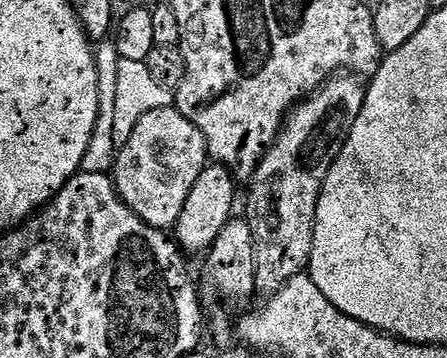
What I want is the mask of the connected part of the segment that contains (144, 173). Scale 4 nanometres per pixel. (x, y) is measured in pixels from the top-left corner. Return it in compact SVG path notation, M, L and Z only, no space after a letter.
M175 106L156 109L138 122L130 140L118 148L115 167L110 175L116 181L116 192L119 196L124 192L134 192L128 196L136 206L134 214L138 214L142 222L146 222L151 228L172 230L182 214L182 206L186 206L190 189L194 187L194 182L198 182L198 174L202 174L202 170L209 163L208 152L210 153L208 141L204 139L202 130L198 130L198 126L190 122L190 118L183 116Z

